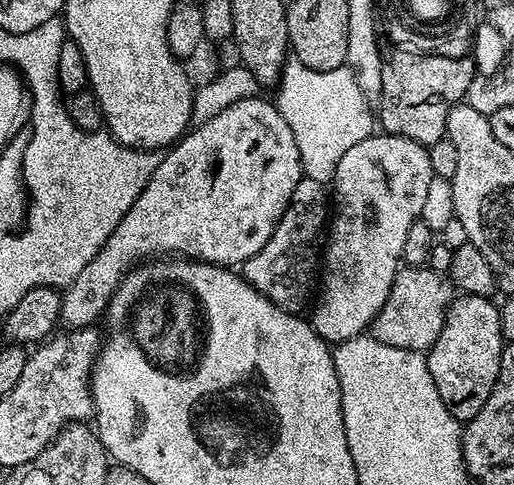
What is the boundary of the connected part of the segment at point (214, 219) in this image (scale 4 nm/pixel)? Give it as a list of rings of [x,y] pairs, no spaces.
[[[255,95],[248,99],[240,99],[240,103],[232,103],[232,107],[224,107],[224,111],[220,111],[220,115],[216,115],[216,119],[208,119],[208,123],[191,128],[163,156],[160,167],[156,167],[152,179],[148,179],[144,191],[140,191],[136,203],[132,203],[132,207],[126,212],[124,219],[120,219],[116,231],[112,231],[112,235],[108,235],[104,247],[100,247],[100,251],[92,259],[92,263],[88,263],[88,267],[84,267],[84,271],[80,271],[80,275],[76,275],[76,279],[72,279],[72,283],[65,286],[62,293],[62,315],[60,321],[67,330],[85,329],[93,326],[95,324],[94,320],[97,317],[99,320],[103,316],[107,305],[110,303],[110,296],[118,289],[118,285],[122,282],[123,277],[131,269],[147,259],[158,259],[163,255],[181,255],[183,258],[191,261],[207,261],[209,265],[238,267],[241,266],[242,262],[248,260],[249,257],[256,255],[256,251],[260,251],[264,247],[264,243],[268,243],[276,223],[280,223],[280,219],[292,199],[292,191],[296,191],[296,183],[300,183],[300,179],[304,174],[300,163],[300,147],[296,147],[296,139],[292,135],[292,127],[288,127],[288,123],[284,123],[284,115],[280,115],[277,104],[270,102],[269,105],[268,102],[261,101],[260,97]]]

